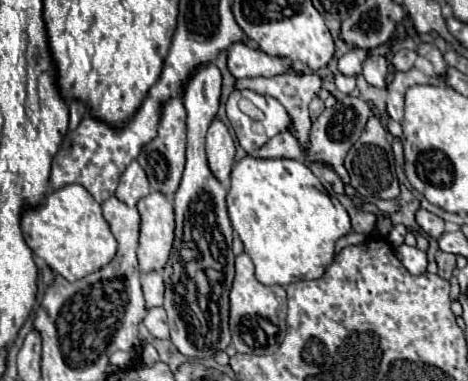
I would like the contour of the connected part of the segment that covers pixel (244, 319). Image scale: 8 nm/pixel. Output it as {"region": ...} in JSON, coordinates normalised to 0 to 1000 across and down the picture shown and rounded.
{"region":[[[528,664],[506,669],[502,680],[502,738],[494,753],[494,832],[489,858],[498,879],[498,906],[511,927],[541,927],[541,932],[583,932],[605,885],[609,885],[609,832],[613,832],[613,785],[609,759],[596,748],[571,753],[549,738],[541,722],[541,685]]]}

